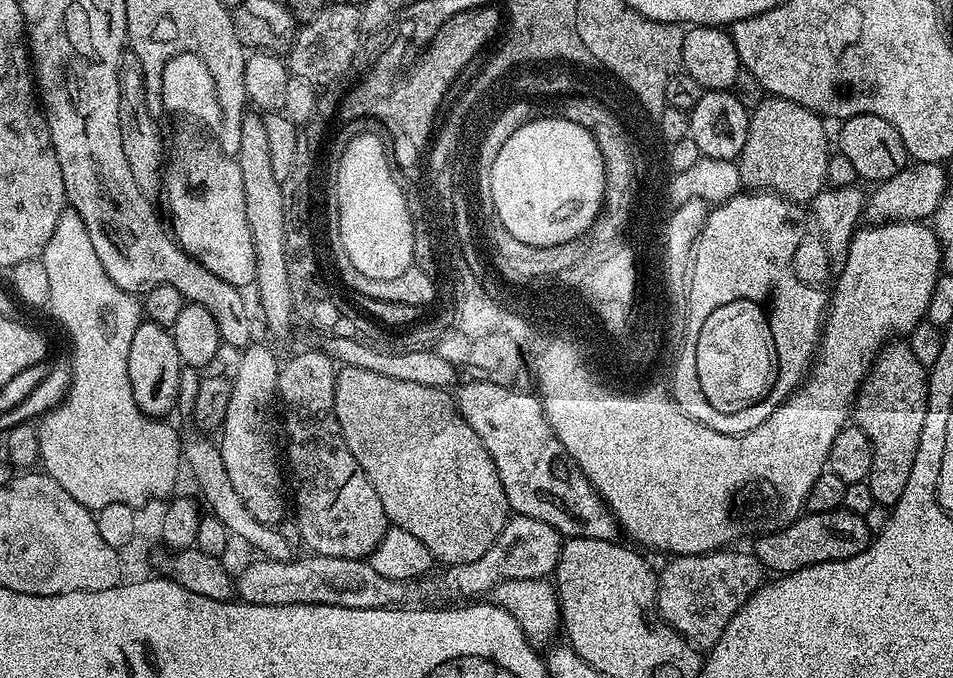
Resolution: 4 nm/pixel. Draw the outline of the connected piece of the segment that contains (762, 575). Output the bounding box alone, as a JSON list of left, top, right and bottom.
[656,550,766,650]

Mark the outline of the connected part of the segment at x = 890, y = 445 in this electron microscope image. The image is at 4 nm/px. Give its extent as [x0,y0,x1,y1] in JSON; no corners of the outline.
[854,342,928,505]

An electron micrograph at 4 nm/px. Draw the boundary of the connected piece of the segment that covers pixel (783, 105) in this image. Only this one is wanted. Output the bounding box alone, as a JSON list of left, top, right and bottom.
[738,95,830,202]

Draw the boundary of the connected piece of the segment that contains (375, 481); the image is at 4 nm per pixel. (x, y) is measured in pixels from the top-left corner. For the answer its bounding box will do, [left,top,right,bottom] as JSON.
[334,366,510,565]

